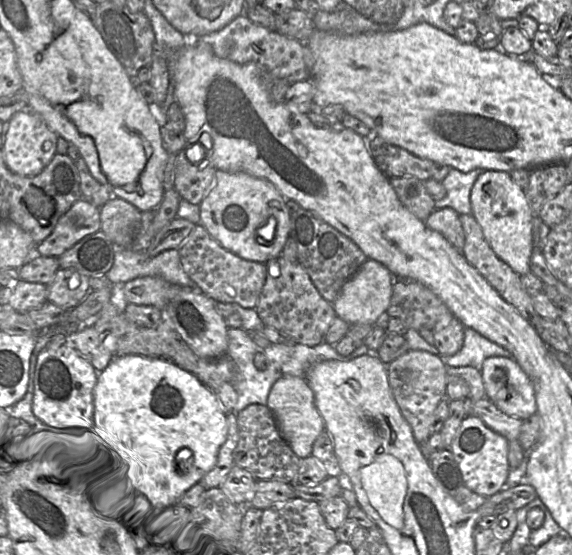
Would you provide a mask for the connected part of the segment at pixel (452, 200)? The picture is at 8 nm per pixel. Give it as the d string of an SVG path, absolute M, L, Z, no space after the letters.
M451 168L447 176L442 180L446 189L446 195L435 202L435 209L450 207L461 214L472 214L470 195L477 177L486 169L474 169L462 172Z

